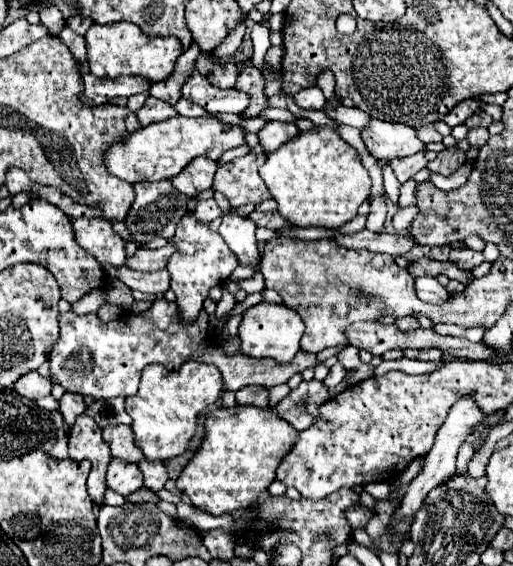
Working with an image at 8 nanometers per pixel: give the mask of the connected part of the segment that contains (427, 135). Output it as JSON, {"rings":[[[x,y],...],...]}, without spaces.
{"rings":[[[421,126],[421,128],[415,128],[415,132],[421,142],[441,142],[443,140],[443,136],[433,126],[427,126],[427,128]]]}

